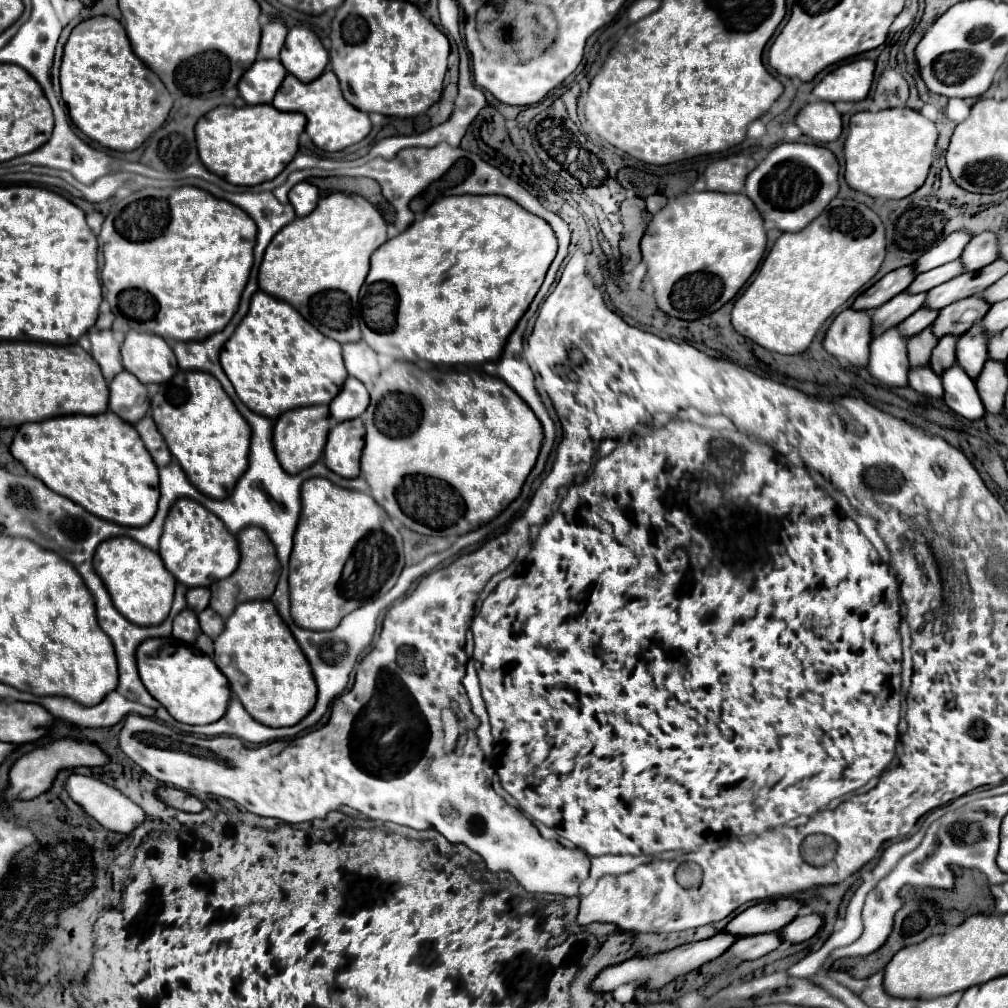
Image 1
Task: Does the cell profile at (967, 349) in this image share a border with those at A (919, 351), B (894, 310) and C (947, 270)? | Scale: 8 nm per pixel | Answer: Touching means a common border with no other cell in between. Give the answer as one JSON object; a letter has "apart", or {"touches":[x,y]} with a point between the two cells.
{"A":"apart","B":"apart","C":"apart"}

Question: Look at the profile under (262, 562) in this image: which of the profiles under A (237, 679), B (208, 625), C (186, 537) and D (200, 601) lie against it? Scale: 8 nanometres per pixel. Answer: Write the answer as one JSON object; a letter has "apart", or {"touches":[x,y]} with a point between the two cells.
{"A":{"touches":[244,602]},"B":{"touches":[217,612]},"C":{"touches":[237,565]},"D":{"touches":[210,596]}}

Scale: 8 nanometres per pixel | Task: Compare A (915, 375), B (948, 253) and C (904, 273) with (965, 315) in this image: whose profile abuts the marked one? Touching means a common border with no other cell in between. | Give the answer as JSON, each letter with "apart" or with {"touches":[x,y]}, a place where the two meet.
{"A":"apart","B":"apart","C":"apart"}

